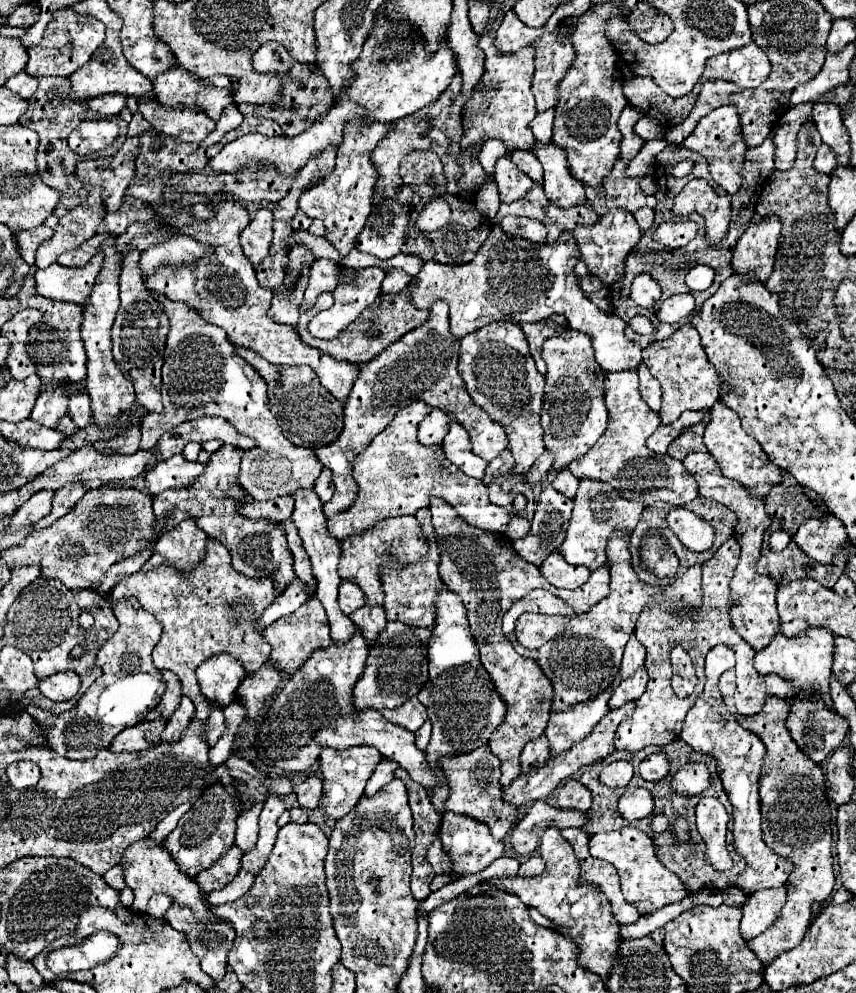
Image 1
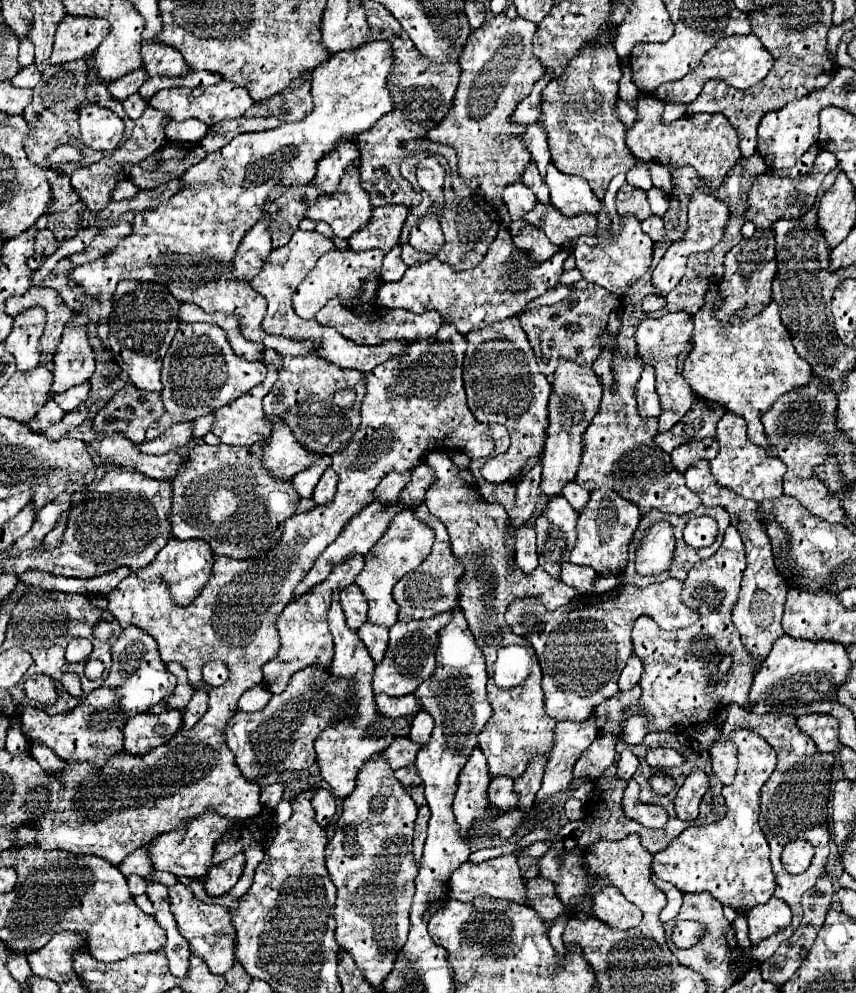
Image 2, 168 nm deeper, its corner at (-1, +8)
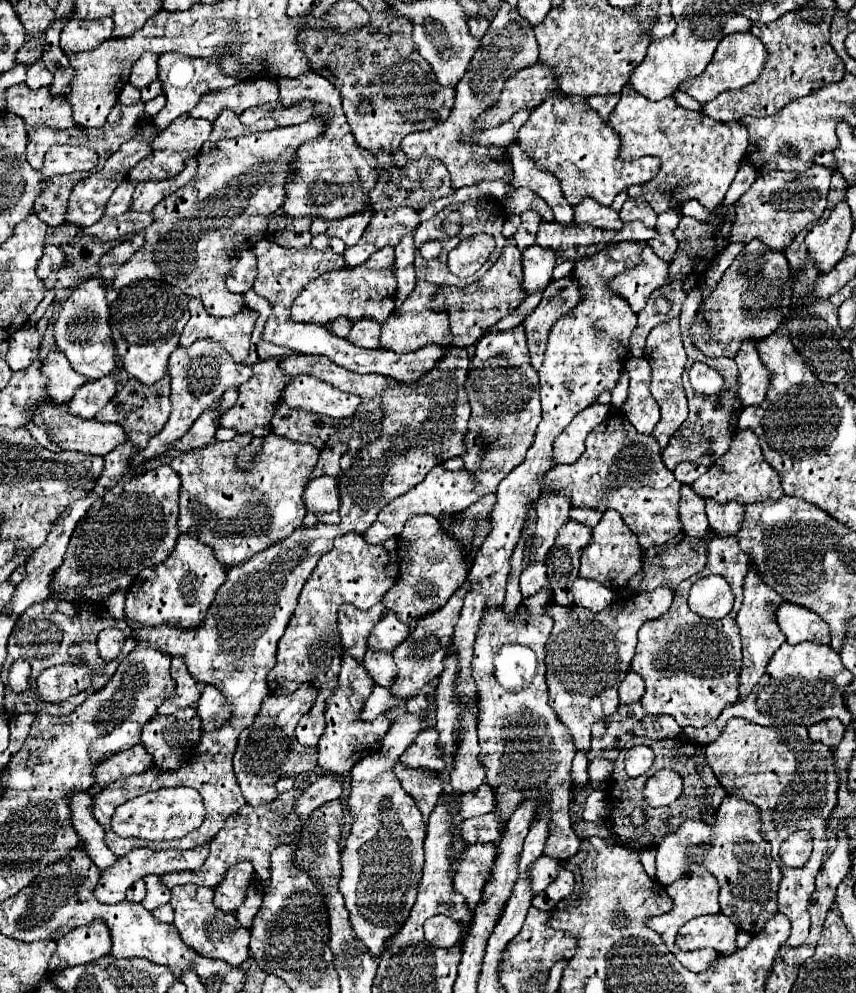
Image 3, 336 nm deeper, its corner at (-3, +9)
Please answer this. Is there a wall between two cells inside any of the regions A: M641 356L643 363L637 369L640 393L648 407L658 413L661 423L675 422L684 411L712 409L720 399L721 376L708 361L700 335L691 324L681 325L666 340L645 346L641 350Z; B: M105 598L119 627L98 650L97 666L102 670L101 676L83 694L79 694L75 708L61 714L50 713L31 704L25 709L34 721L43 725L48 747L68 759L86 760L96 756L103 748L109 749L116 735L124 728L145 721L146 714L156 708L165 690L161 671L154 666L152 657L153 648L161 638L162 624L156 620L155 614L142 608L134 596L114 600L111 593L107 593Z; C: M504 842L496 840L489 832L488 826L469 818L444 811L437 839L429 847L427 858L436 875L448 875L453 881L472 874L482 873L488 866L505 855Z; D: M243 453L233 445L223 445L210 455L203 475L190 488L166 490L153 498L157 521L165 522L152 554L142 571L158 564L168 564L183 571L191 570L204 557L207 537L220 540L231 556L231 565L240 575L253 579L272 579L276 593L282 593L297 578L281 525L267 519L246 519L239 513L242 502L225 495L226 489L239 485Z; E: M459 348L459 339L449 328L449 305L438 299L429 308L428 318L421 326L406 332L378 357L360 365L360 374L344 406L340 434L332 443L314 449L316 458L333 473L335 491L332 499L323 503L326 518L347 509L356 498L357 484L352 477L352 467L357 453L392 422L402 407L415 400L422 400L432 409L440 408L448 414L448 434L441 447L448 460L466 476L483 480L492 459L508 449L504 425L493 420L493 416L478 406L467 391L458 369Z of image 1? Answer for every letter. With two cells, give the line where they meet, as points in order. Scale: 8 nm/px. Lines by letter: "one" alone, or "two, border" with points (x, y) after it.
A: two, border (643, 362), (658, 381), (660, 387), (661, 396), (658, 412)
B: one
C: two, border (437, 839), (449, 859), (450, 868), (446, 873)
D: two, border (161, 533), (170, 529), (179, 521), (191, 517), (207, 536)
E: two, border (448, 414), (467, 432), (471, 448), (489, 462)

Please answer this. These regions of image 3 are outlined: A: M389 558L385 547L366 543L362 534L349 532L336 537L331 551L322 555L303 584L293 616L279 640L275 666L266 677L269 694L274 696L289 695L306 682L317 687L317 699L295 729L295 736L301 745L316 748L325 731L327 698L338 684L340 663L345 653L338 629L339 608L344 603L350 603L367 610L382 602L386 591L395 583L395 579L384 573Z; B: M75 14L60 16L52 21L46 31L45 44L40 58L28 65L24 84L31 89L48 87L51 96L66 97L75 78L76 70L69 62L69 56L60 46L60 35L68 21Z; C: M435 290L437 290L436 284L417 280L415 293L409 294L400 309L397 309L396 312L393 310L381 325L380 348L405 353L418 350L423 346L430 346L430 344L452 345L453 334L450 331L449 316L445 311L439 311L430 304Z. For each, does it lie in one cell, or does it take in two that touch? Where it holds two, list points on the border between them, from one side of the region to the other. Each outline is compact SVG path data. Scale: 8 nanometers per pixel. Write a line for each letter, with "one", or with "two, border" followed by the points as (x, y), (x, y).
A: one
B: two, border (40, 57), (44, 66), (52, 74), (52, 80), (48, 86)
C: one

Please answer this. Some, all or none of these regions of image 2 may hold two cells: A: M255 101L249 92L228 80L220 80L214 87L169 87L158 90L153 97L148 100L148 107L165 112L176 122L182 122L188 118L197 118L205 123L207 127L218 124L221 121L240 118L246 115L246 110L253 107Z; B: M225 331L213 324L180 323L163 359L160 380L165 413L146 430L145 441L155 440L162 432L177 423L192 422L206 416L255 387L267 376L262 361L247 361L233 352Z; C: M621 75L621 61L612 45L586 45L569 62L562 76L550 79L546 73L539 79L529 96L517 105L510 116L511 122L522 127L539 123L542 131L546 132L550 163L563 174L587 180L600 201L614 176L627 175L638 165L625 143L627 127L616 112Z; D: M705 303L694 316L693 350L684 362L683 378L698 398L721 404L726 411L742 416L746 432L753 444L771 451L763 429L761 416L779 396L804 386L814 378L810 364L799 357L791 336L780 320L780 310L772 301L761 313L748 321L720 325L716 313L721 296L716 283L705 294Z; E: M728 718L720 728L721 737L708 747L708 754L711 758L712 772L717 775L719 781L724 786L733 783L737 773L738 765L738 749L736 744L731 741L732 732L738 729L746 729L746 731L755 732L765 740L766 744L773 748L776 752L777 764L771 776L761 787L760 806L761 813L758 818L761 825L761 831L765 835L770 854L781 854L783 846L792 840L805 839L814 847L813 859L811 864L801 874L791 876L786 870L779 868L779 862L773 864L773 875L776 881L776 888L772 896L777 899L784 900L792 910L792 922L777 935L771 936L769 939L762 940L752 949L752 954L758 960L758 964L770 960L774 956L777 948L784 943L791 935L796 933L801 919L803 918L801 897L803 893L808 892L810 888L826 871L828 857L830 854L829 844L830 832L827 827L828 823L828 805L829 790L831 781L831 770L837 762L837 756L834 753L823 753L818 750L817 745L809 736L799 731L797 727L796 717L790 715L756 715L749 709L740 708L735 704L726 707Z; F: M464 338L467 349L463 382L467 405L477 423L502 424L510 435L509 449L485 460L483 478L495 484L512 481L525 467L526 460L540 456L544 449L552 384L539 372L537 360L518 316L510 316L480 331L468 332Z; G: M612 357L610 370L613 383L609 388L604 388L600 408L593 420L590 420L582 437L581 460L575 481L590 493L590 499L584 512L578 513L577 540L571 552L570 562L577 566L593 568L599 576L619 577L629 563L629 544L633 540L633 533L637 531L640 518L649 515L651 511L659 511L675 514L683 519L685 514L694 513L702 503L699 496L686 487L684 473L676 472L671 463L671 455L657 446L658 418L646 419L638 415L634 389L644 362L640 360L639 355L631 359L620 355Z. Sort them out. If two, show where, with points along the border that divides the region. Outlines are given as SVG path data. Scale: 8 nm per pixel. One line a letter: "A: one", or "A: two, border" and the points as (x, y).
A: one
B: one
C: two, border (550, 79), (540, 92), (538, 122)
D: one
E: one
F: one
G: two, border (590, 493), (598, 487), (607, 486), (622, 498), (632, 502), (638, 508), (640, 517)

